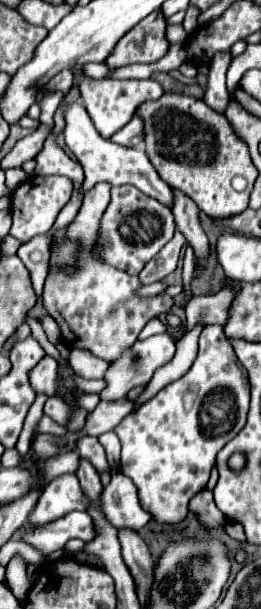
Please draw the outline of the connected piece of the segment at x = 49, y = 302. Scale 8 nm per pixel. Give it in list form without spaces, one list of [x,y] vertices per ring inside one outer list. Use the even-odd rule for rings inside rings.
[[[98,182],[88,190],[84,196],[84,204],[74,218],[74,222],[68,228],[68,238],[78,240],[82,246],[80,260],[76,274],[66,276],[64,272],[54,272],[46,278],[44,284],[44,306],[48,314],[58,322],[62,330],[62,342],[68,348],[88,348],[94,356],[112,362],[124,348],[130,348],[134,340],[138,340],[140,330],[146,326],[146,322],[158,314],[164,314],[174,302],[170,296],[150,296],[140,298],[134,294],[136,288],[140,288],[140,282],[136,276],[130,276],[118,268],[112,268],[98,258],[94,258],[94,244],[98,236],[100,216],[104,214],[104,208],[110,200],[110,184]]]

